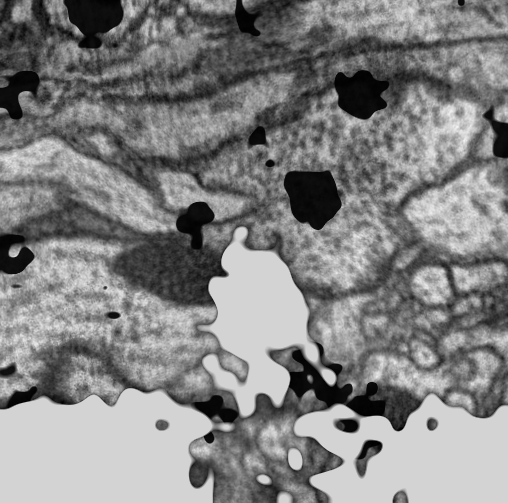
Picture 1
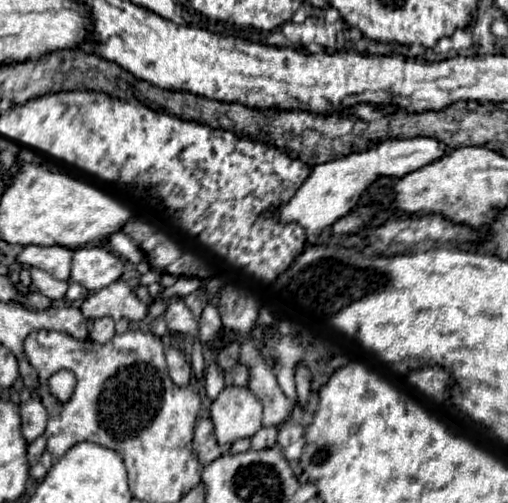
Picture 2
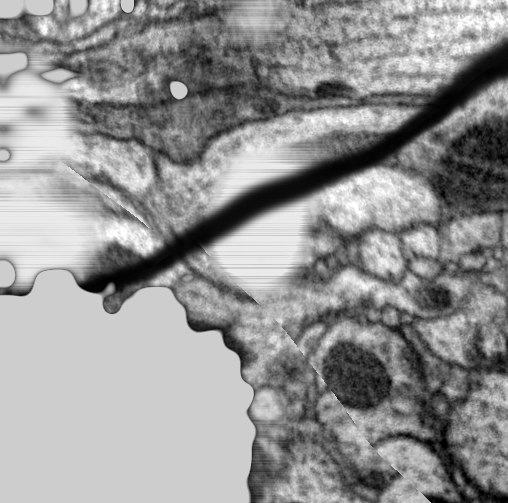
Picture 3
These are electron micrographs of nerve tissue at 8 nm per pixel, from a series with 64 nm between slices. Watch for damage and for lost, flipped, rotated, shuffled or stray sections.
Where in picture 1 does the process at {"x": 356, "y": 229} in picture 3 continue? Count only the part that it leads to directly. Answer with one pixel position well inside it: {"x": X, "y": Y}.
{"x": 481, "y": 214}

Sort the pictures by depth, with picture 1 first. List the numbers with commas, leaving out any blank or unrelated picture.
1, 2, 3

